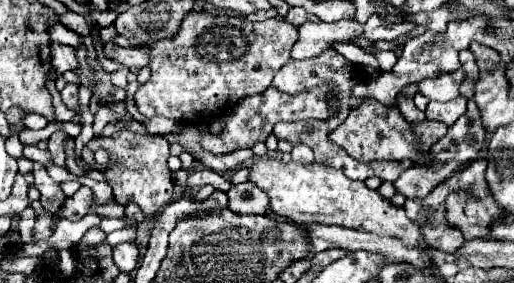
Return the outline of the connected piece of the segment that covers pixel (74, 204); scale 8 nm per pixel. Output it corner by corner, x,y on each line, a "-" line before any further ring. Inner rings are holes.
82,186
72,198
68,198
64,202
64,206
60,208
60,216
56,216
52,228
56,228
56,222
66,218
66,220
72,220
72,222
78,222
82,220
88,212
90,212
90,202
92,202
92,190

